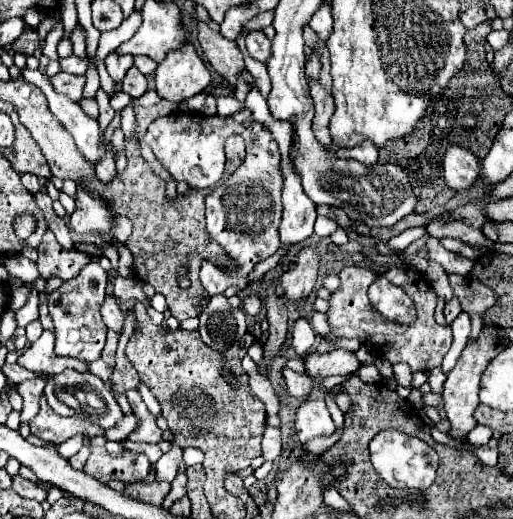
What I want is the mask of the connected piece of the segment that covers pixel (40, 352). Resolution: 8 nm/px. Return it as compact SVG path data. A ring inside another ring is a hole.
M44 330L42 336L30 348L24 350L24 354L18 358L18 364L24 366L26 370L34 372L36 376L60 374L66 368L86 370L84 362L54 354L54 334L50 330Z

